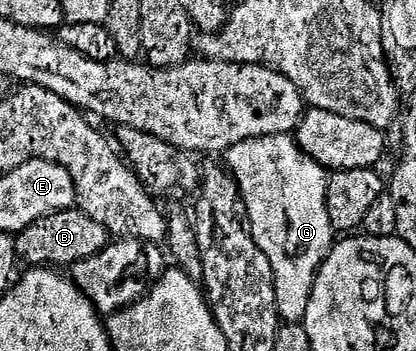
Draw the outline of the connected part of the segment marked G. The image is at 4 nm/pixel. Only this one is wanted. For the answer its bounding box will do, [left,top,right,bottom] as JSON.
[226,135,334,322]

